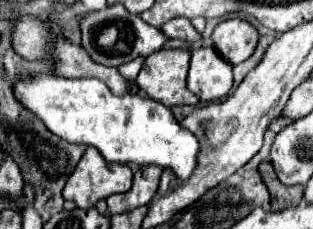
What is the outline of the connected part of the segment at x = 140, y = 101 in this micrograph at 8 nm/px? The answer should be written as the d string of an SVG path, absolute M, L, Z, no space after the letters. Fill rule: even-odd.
M34 76L16 84L18 100L28 106L50 132L72 144L94 146L112 164L156 164L172 168L182 180L190 178L200 154L198 138L180 126L170 108L142 96L114 96L100 80L68 80L60 76Z

